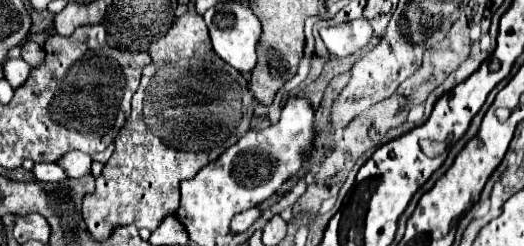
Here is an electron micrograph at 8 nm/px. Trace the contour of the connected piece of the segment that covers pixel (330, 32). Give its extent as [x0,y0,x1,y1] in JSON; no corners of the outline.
[320,19,372,57]

